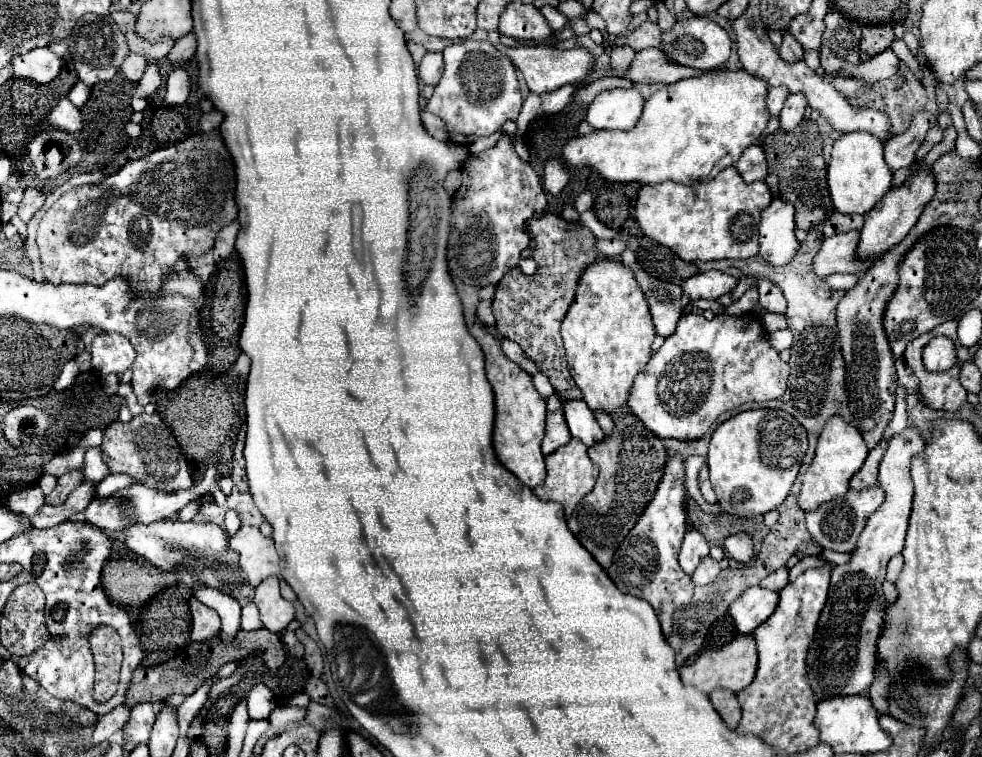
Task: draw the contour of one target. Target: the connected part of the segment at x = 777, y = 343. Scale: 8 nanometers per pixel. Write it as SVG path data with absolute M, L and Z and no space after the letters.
M786 328L786 330L778 330L778 332L770 334L768 340L770 340L770 344L772 344L778 352L790 348L790 346L792 346L792 334L790 334L790 328Z

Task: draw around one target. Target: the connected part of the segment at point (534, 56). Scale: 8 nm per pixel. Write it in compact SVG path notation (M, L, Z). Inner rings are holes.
M504 44L496 46L502 54L506 54L514 66L524 74L524 80L530 88L530 92L542 94L542 92L552 92L564 84L578 84L582 82L590 70L596 64L596 58L590 50L586 48L572 48L572 50L560 50L556 46L536 46L536 48L526 48L526 46L516 46L516 48L506 48Z

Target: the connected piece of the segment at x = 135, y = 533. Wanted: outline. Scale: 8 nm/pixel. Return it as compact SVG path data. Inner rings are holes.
M160 520L154 524L134 524L128 526L124 530L126 534L126 546L144 556L146 560L150 560L154 566L166 568L170 570L170 564L178 562L178 564L186 564L186 566L194 566L200 572L200 580L204 584L212 584L218 586L220 590L236 596L236 600L246 606L252 602L254 598L254 590L248 586L246 576L238 570L238 556L234 558L234 554L226 552L226 544L228 538L224 534L224 530L218 524L196 524L196 522L180 522L180 520ZM232 586L244 586L244 590L232 590Z

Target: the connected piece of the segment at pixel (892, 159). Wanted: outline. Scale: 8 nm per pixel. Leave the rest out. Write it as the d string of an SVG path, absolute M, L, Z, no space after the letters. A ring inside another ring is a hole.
M918 112L918 114L914 116L914 120L912 120L912 126L910 126L904 134L898 134L896 138L892 138L892 140L888 140L888 142L884 144L884 160L886 160L888 168L890 168L890 172L896 172L898 168L910 166L910 164L914 162L914 154L916 154L916 150L920 148L920 144L924 142L926 132L928 132L928 128L930 128L932 124L934 124L934 116L932 116L932 114L928 114L928 112Z

